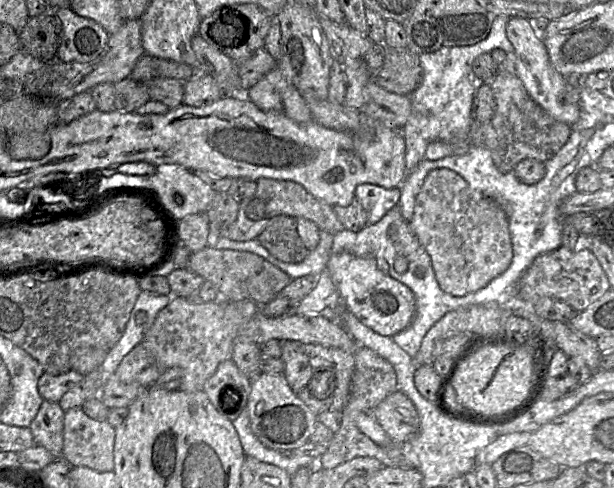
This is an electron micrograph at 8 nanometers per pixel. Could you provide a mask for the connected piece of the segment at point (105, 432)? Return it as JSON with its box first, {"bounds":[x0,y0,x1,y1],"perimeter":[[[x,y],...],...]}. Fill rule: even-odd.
{"bounds":[62,408,115,472],"perimeter":[[[71,408],[65,411],[62,459],[71,467],[88,467],[97,472],[113,471],[114,441],[115,428],[106,421],[89,418],[81,408]]]}

